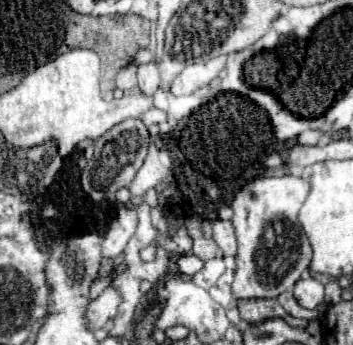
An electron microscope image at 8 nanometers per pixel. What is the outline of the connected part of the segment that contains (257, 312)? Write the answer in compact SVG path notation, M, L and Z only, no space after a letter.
M240 299L240 303L236 303L236 305L240 311L240 317L248 323L258 323L264 319L282 317L292 327L306 327L308 325L306 319L294 319L292 315L288 315L284 311L284 307L278 303L278 299Z

